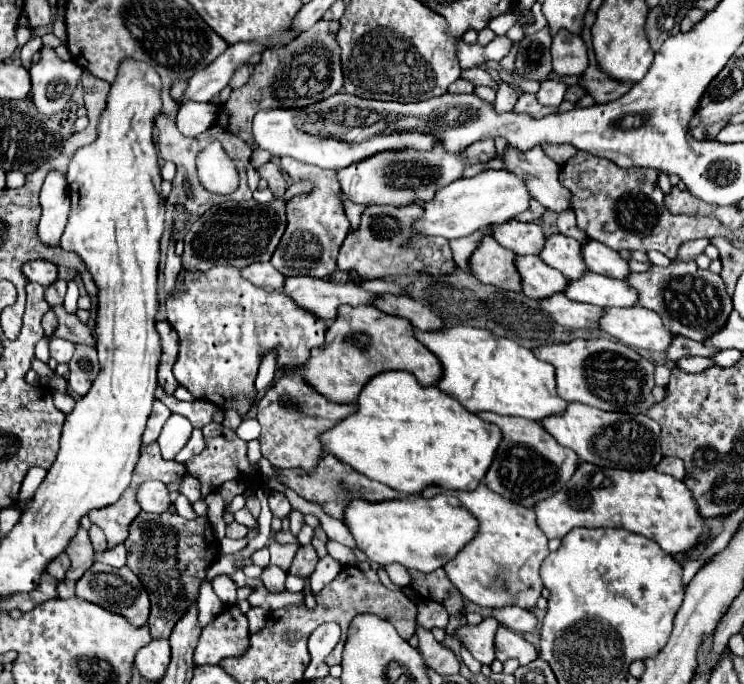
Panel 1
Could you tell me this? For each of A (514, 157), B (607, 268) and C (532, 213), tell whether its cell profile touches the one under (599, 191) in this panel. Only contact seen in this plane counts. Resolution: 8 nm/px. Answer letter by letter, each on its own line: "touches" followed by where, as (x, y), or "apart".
A: touches (565, 187)
B: touches (603, 243)
C: apart

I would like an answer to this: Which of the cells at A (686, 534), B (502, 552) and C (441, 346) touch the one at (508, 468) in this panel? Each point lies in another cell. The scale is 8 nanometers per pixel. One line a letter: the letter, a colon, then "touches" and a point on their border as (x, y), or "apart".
A: touches (559, 489)
B: touches (504, 496)
C: touches (507, 415)

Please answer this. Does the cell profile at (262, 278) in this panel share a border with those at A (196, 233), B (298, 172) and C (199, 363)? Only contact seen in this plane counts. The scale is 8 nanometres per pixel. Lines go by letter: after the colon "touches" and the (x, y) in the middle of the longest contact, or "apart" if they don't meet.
A: touches (254, 262)
B: touches (277, 269)
C: touches (254, 284)

